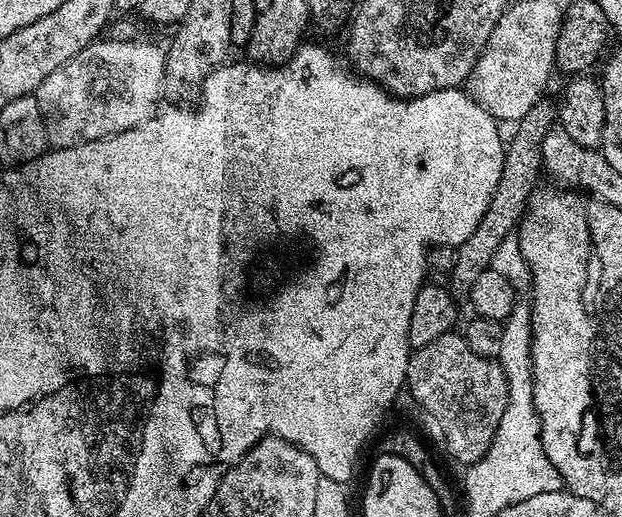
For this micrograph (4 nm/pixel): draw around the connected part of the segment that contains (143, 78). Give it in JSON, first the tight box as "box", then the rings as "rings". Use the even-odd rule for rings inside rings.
{"box":[36,37,168,148],"rings":[[[109,37],[103,38],[101,41],[89,43],[84,49],[80,49],[80,53],[76,53],[76,57],[72,57],[68,61],[64,61],[64,65],[60,65],[60,69],[55,69],[52,73],[48,73],[48,77],[44,77],[44,81],[36,92],[36,98],[40,105],[40,113],[44,117],[44,125],[46,126],[46,142],[51,148],[55,147],[71,147],[72,145],[84,145],[88,141],[100,141],[107,139],[113,135],[124,133],[128,129],[132,129],[136,125],[140,125],[144,121],[154,118],[159,110],[158,102],[162,99],[162,90],[167,90],[168,80],[166,78],[166,53],[160,46],[145,47],[142,41],[131,41],[122,43],[118,39]]]}

